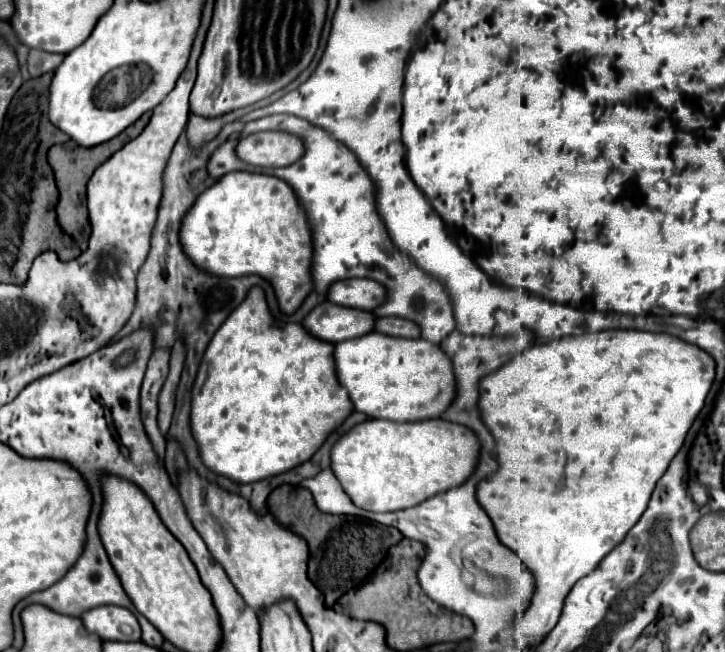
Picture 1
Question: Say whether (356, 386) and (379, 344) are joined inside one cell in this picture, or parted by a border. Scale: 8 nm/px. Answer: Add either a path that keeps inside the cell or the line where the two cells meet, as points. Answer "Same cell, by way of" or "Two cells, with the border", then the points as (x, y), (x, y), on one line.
Same cell, by way of (360, 383)

